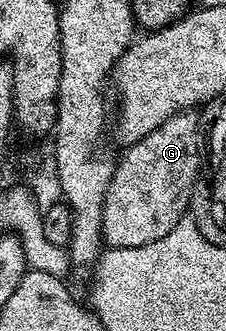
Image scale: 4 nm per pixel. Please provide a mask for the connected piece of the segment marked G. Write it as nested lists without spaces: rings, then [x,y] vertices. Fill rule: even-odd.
[[[194,112],[178,113],[157,131],[149,131],[136,145],[126,146],[124,155],[115,165],[101,215],[101,241],[113,249],[136,249],[153,243],[169,231],[188,212],[191,189],[195,186],[201,165],[199,121]]]

